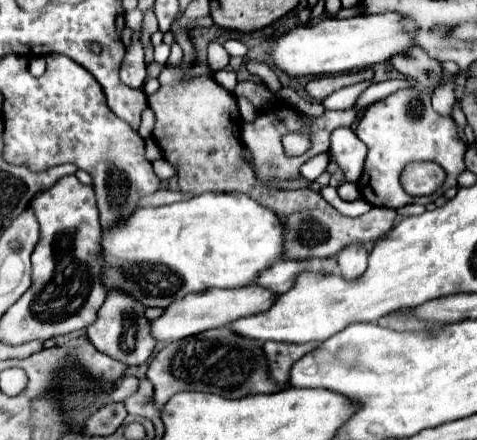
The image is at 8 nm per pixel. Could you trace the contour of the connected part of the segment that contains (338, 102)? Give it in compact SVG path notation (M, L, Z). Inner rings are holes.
M363 81L359 85L345 87L343 91L335 91L333 95L323 99L323 105L325 105L325 109L351 109L353 103L357 101L357 97L361 95L361 91L367 89L369 85L371 85L371 81Z

